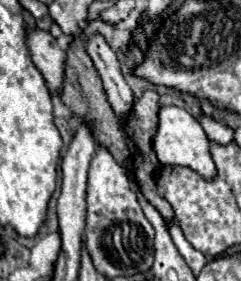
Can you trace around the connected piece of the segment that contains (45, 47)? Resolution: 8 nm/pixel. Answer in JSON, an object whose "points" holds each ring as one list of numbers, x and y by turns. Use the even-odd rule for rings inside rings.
{"points":[[42,29,28,31,26,45,34,65,44,75,48,89,52,93,60,93,64,83,64,49,48,31]]}

